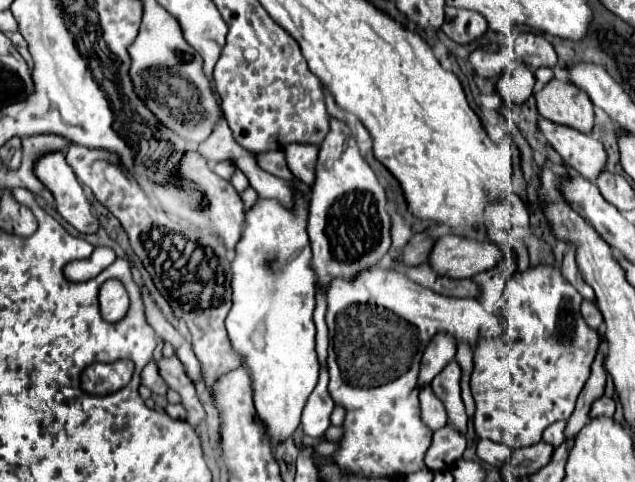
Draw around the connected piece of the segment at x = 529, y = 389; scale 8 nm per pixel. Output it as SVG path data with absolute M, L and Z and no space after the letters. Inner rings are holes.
M515 258L515 271L517 274L509 277L503 294L498 296L495 303L495 295L486 296L482 304L483 310L487 314L495 314L501 318L503 330L501 330L501 340L507 346L499 346L499 338L485 338L481 336L475 344L473 352L473 376L471 376L471 390L475 398L475 430L479 438L489 438L493 442L503 442L503 430L505 430L505 446L511 448L525 448L541 440L543 430L557 420L567 420L569 414L573 414L573 406L577 402L577 396L589 378L589 366L595 358L597 346L599 346L599 334L591 328L581 318L579 306L583 298L579 292L561 276L561 272L553 266L537 266L529 268L525 272L520 272L517 268ZM505 320L509 322L511 328L505 330ZM503 410L509 412L509 416L503 416Z

